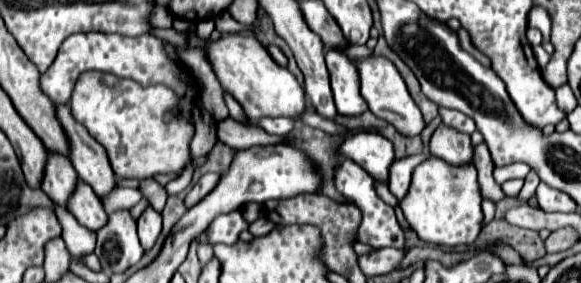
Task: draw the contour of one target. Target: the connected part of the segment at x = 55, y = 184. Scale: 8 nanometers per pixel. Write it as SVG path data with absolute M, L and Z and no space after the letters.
M49 154L49 162L45 166L45 178L41 182L41 190L53 202L67 206L67 200L73 194L75 184L77 184L77 172L73 170L69 158L57 158L57 154Z

